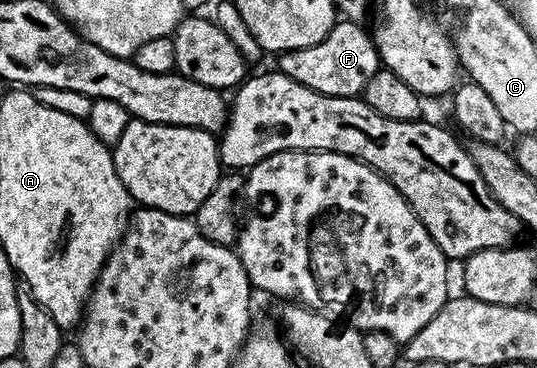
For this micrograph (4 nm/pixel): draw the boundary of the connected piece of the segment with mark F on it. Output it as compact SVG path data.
M349 20L335 21L330 35L320 44L299 50L283 50L277 55L277 69L284 76L304 84L321 94L357 98L365 91L368 80L380 69L378 50L365 25Z

